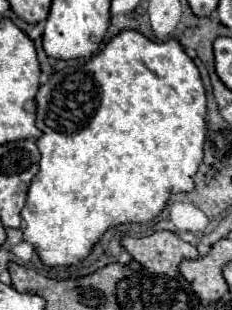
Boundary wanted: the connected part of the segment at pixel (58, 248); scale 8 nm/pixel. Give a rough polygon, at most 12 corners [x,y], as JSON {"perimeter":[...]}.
{"perimeter":[[123,30],[37,92],[21,234],[85,260],[189,192],[205,88]]}

